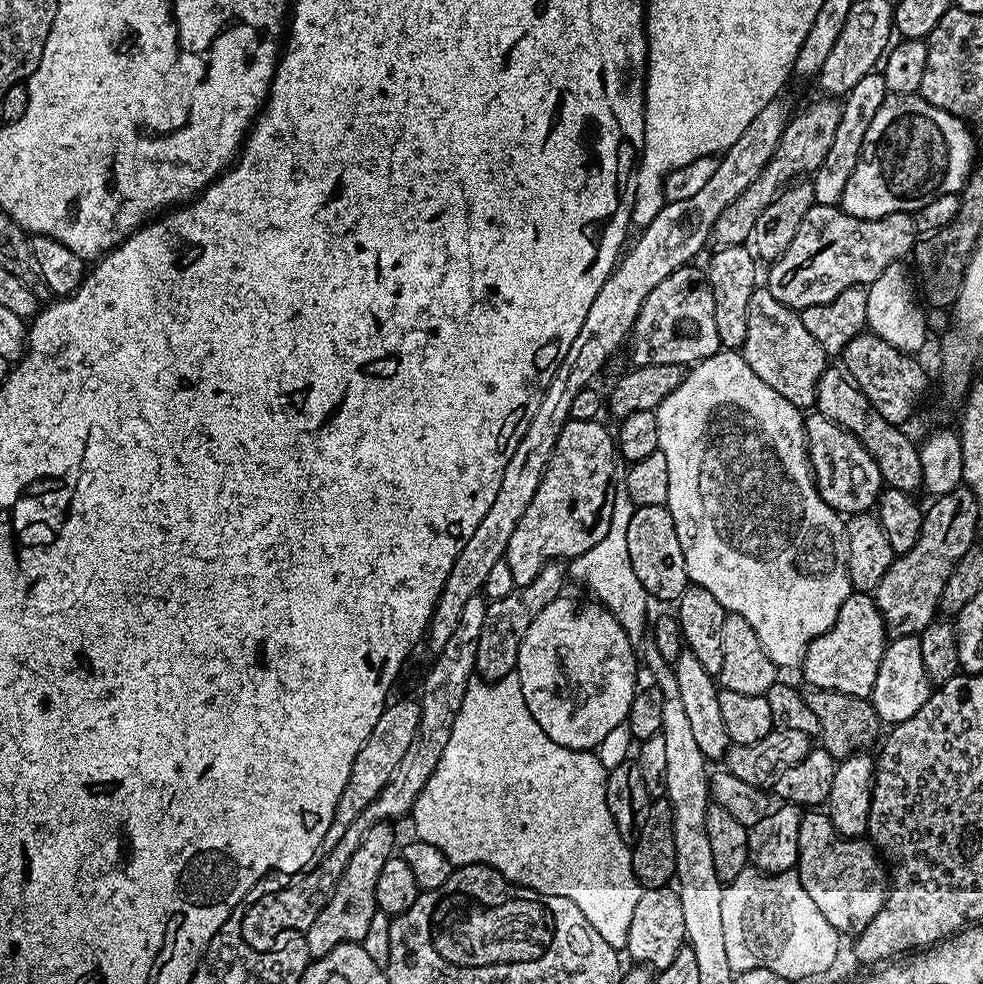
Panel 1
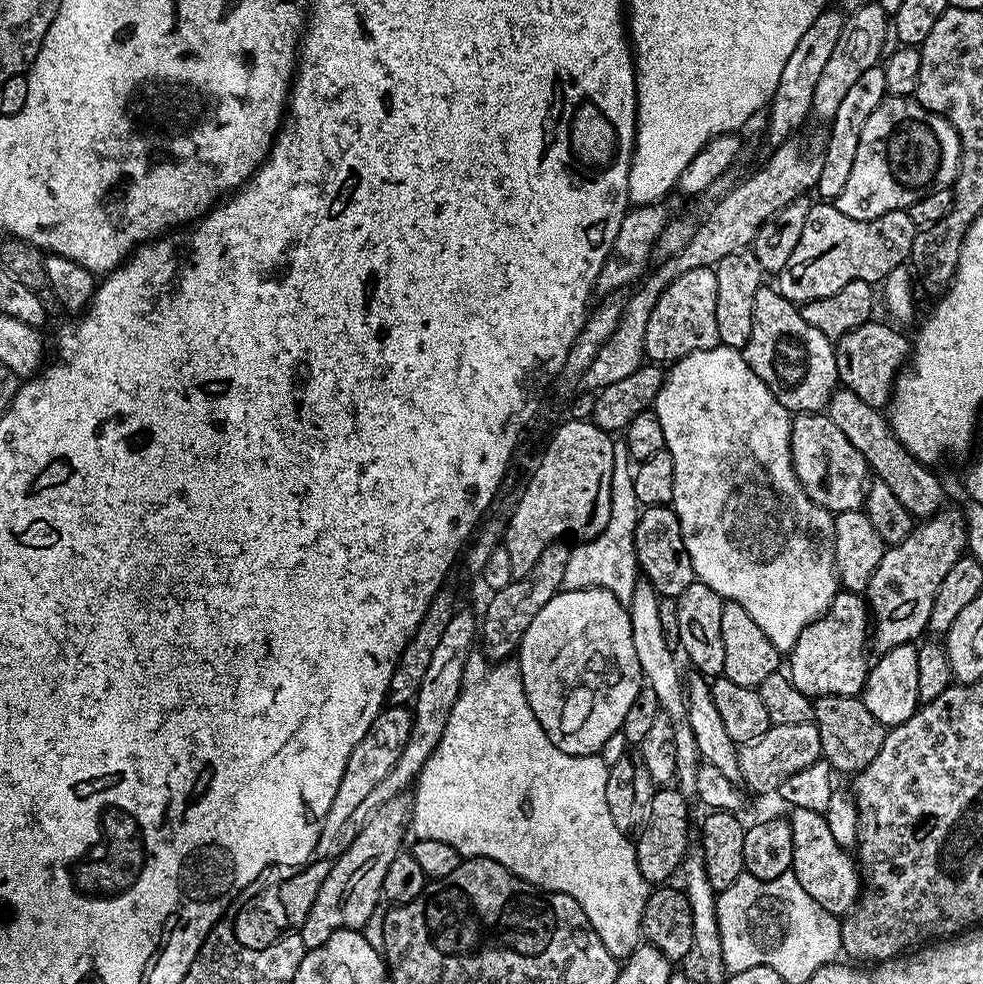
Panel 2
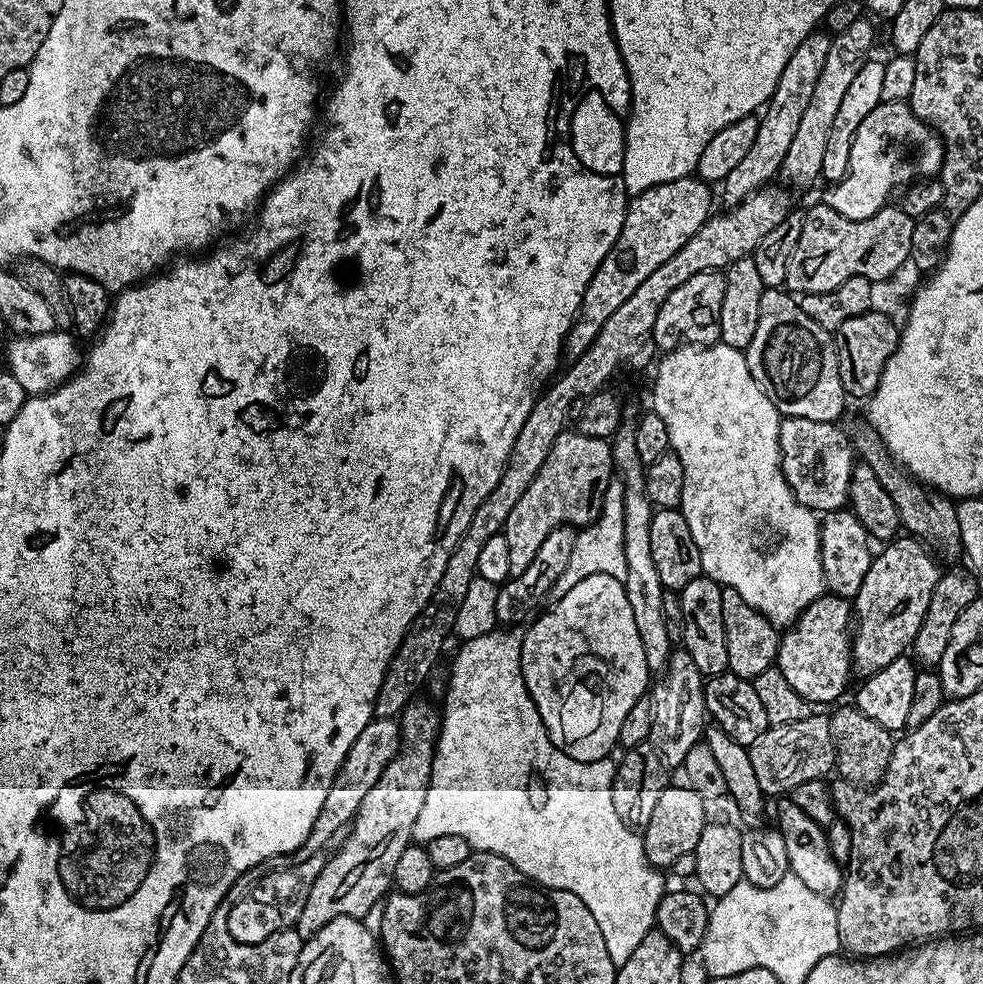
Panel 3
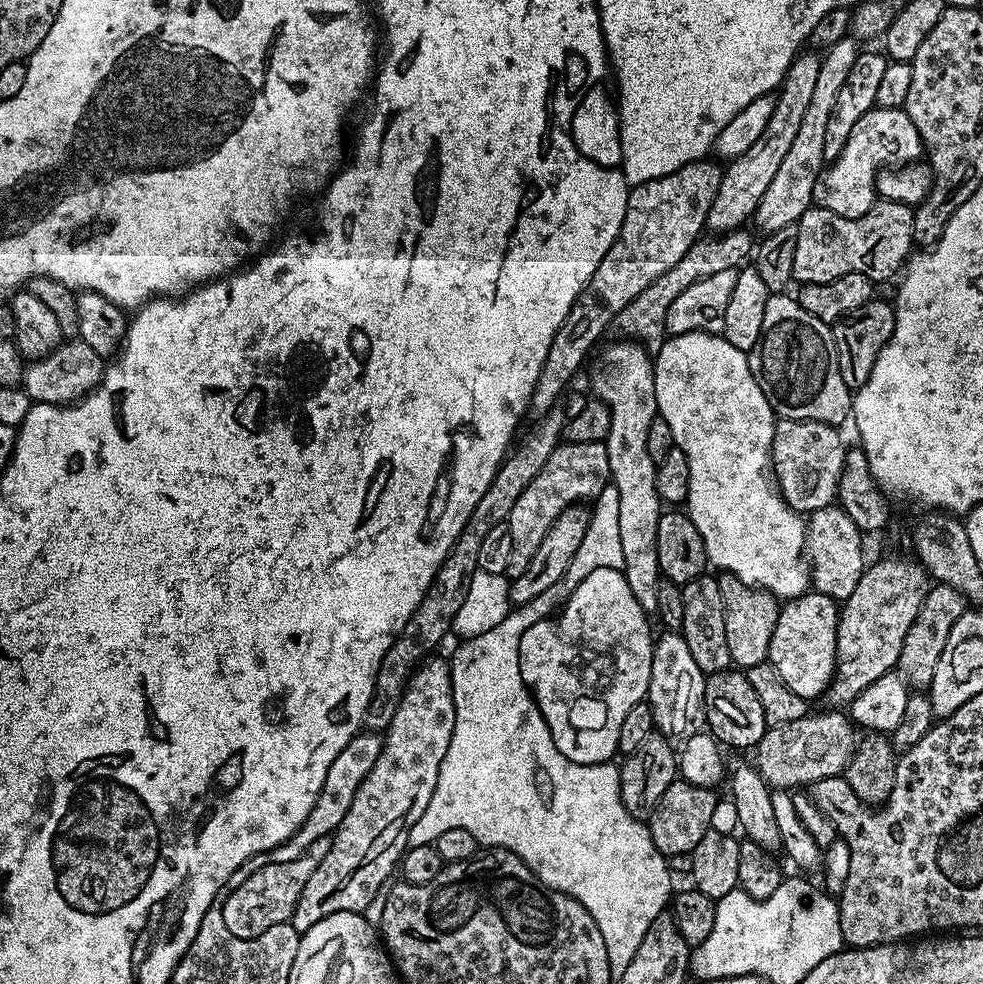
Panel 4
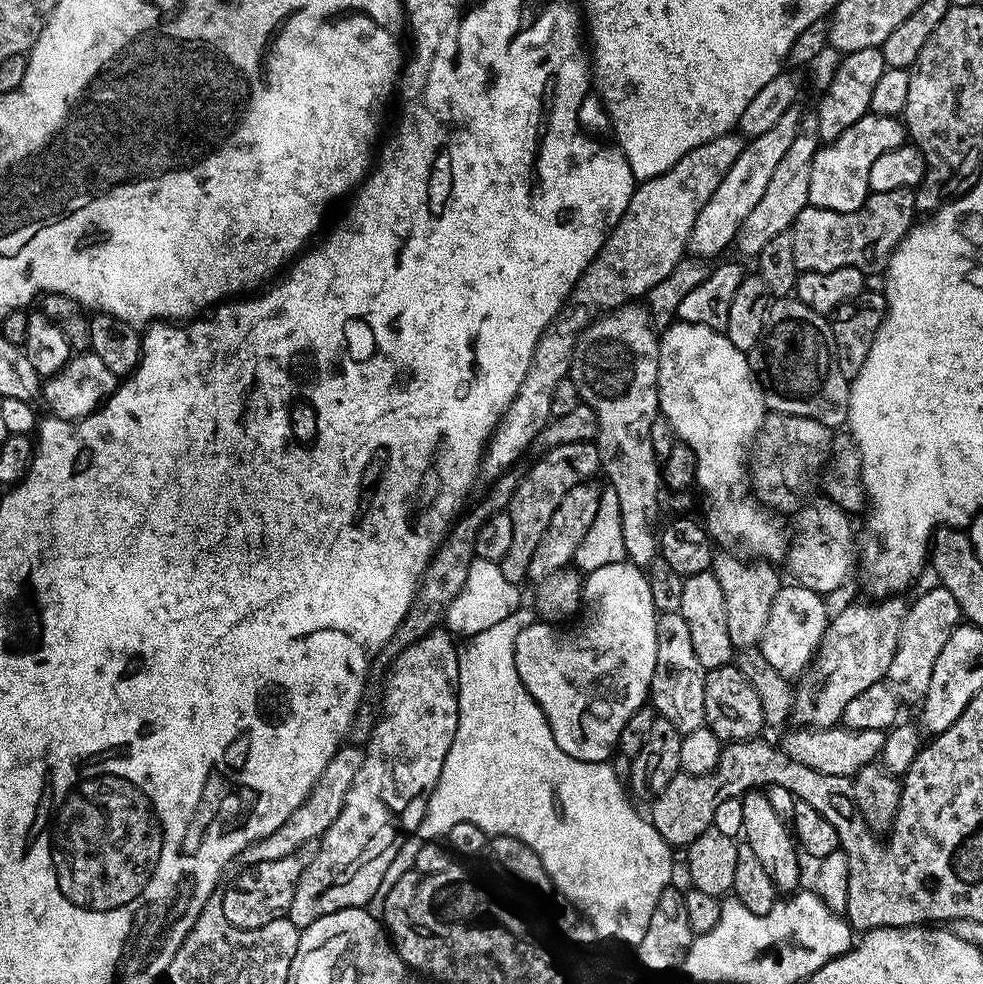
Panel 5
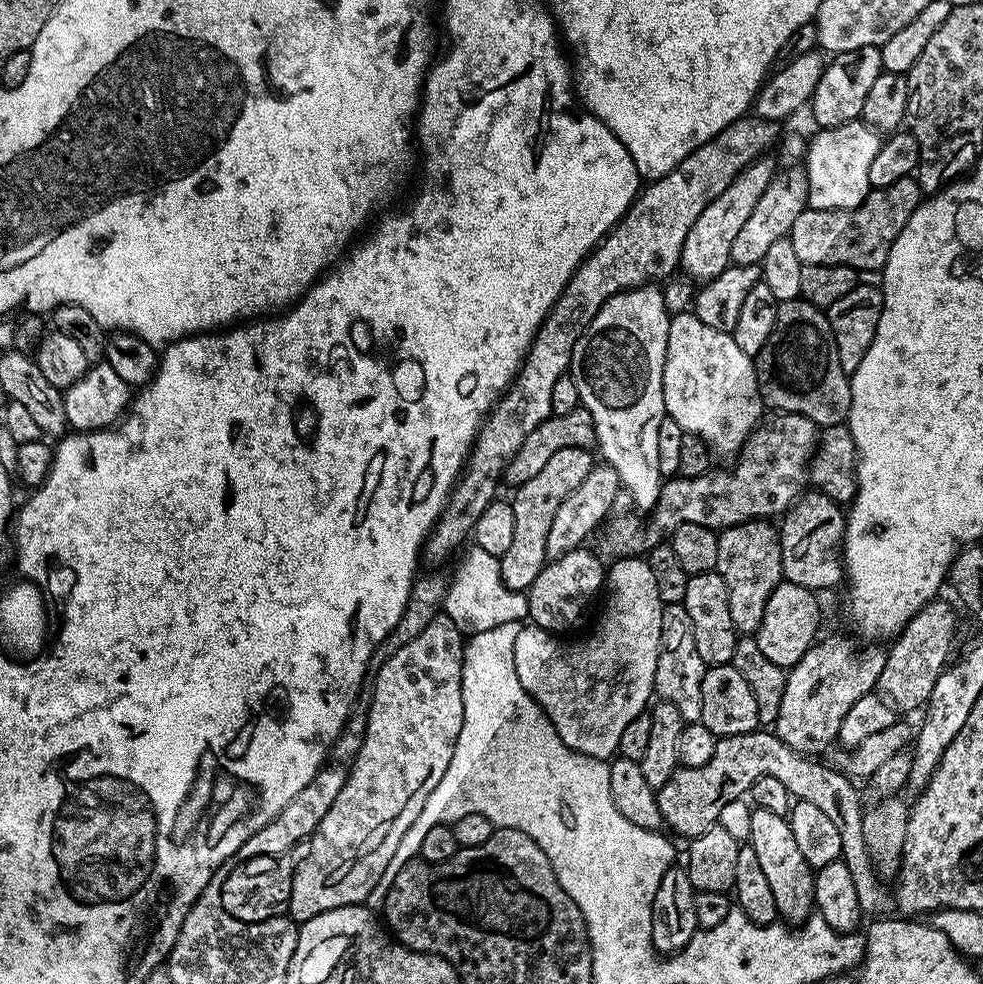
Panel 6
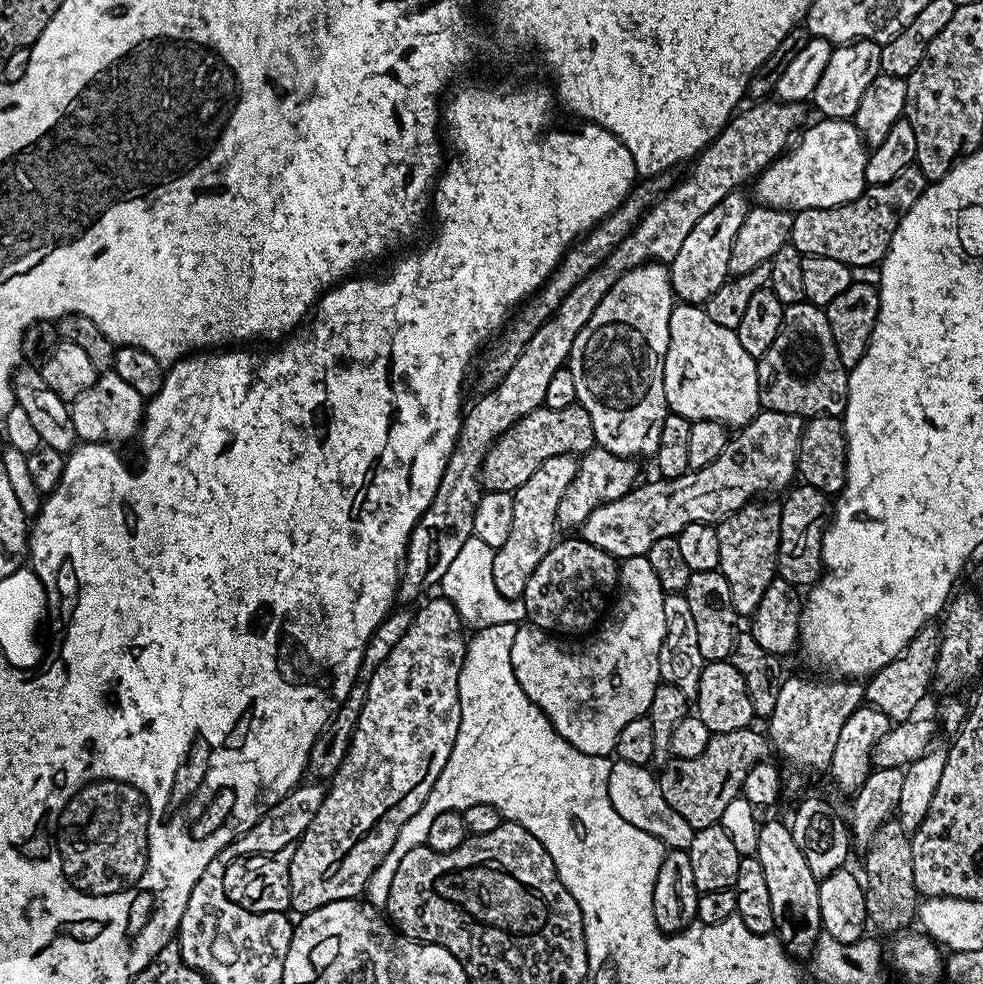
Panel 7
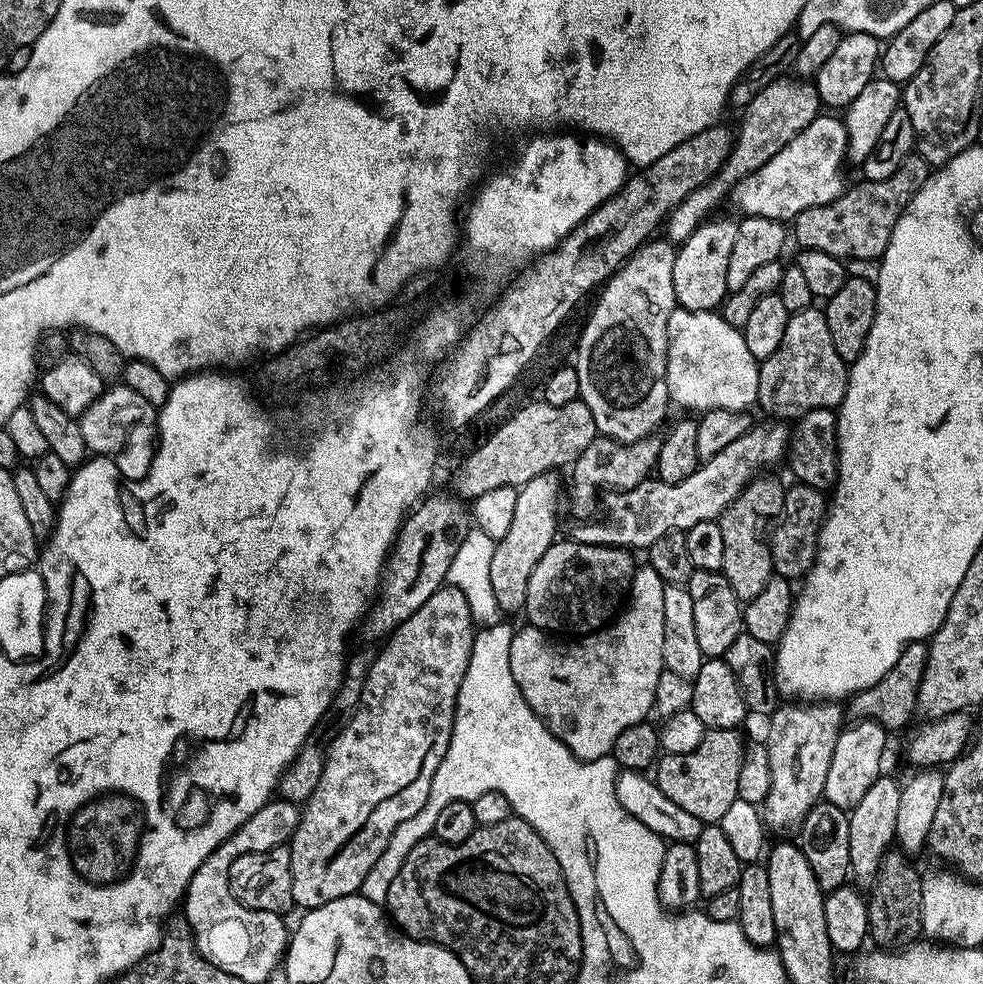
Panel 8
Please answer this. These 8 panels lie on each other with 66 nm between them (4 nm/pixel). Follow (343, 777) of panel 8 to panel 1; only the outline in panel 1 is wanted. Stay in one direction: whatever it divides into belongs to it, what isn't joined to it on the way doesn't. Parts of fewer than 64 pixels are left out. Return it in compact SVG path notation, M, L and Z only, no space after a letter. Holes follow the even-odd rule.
M387 823L376 824L369 832L365 832L358 850L354 850L346 870L340 875L332 896L320 910L318 918L314 918L314 926L310 926L303 933L302 938L308 947L309 957L319 958L330 954L334 946L354 944L366 938L366 930L369 929L370 920L377 910L374 882L378 882L378 873L394 854L392 832L388 828L391 827Z

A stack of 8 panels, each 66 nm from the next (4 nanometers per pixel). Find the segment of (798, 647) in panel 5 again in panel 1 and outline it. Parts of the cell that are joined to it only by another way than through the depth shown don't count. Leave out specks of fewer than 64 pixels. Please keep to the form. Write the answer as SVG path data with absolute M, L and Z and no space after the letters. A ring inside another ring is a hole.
M853 590L842 610L838 610L834 626L810 642L802 665L804 680L813 689L825 688L851 696L871 697L874 678L878 678L878 666L889 639L875 599L869 593Z

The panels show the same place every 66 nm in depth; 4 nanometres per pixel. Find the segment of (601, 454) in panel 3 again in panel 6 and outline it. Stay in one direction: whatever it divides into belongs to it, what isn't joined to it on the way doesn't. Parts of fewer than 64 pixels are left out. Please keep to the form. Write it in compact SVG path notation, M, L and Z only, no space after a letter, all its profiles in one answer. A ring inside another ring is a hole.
M571 448L558 450L550 462L530 478L530 482L519 485L515 489L516 497L511 497L510 503L514 510L514 539L506 549L506 554L498 557L502 582L510 590L527 593L528 588L538 578L544 568L546 559L546 534L550 534L550 522L554 522L554 514L558 514L558 506L562 506L570 490L578 490L582 478L590 474L594 467L593 453L587 448Z

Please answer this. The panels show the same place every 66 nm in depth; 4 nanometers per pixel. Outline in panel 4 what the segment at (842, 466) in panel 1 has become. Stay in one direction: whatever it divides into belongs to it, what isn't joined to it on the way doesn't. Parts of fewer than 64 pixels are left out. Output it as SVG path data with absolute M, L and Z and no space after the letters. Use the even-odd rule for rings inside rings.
M777 419L772 443L772 475L782 498L795 512L811 514L814 510L824 508L836 500L838 478L842 474L846 444L840 441L840 436L831 424L814 422L813 420Z

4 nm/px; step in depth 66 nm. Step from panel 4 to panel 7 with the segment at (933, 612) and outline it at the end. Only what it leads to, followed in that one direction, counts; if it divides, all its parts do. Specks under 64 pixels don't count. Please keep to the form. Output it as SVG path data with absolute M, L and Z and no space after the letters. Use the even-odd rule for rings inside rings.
M925 626L890 663L882 666L882 670L872 673L864 684L865 701L871 707L882 710L882 714L886 714L886 718L890 718L893 724L913 719L917 715L916 707L923 702L928 687L933 687L940 650L940 633L939 627Z

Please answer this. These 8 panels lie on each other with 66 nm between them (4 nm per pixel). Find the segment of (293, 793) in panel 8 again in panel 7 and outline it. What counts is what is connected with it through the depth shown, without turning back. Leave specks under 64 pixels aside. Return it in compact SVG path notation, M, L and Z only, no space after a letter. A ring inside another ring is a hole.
M393 610L389 612L388 617L376 627L376 632L370 638L370 642L366 642L366 650L362 654L362 666L356 675L355 686L350 690L344 705L334 713L327 726L320 732L320 737L314 742L314 746L310 746L310 758L308 759L306 772L313 781L331 781L333 774L338 770L338 766L342 764L342 758L348 753L348 747L356 729L358 714L362 714L362 706L368 697L368 679L372 677L378 666L382 666L386 654L390 654L390 650L394 650L394 646L398 646L402 634L406 634L406 630L412 624L412 618L413 613L411 611L399 612L399 610Z

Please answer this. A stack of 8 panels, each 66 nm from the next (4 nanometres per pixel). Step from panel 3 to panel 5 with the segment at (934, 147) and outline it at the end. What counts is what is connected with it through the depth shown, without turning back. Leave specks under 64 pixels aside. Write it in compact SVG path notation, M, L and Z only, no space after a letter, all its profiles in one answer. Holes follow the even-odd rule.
M869 114L858 118L858 122L850 126L850 130L816 149L816 157L810 170L809 205L839 212L858 210L858 206L862 206L864 199L870 194L870 166L874 166L874 161L881 154L886 154L886 150L894 150L905 143L906 129L897 117Z

